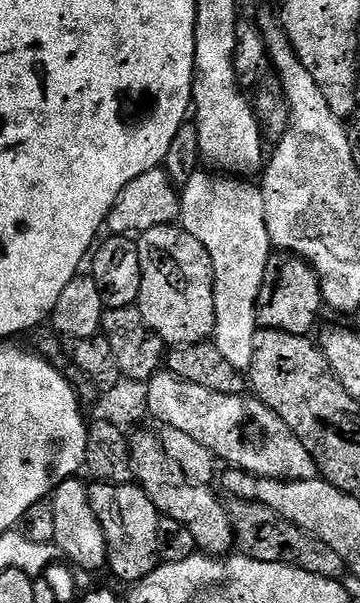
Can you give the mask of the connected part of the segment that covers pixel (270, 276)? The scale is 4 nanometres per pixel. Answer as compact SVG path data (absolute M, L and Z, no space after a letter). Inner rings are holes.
M277 251L270 254L265 270L265 280L257 298L257 326L267 331L282 331L292 335L310 334L323 312L321 298L321 278L313 271L313 266L300 259L292 251Z

